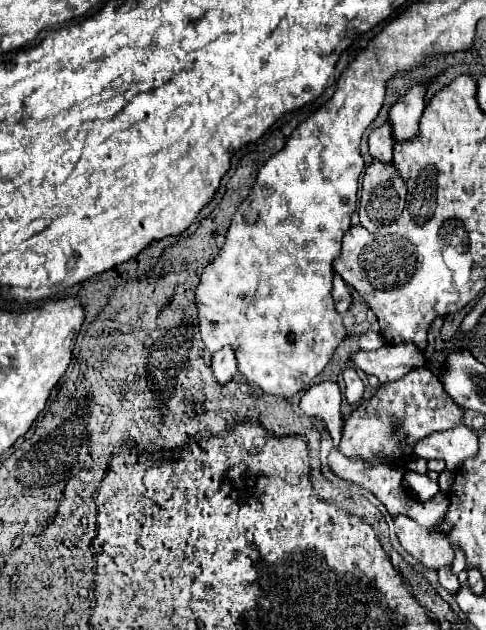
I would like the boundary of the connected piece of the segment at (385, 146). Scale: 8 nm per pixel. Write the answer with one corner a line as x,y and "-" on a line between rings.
383,124
369,134
369,154
383,164
391,164
391,152
393,152
391,126

